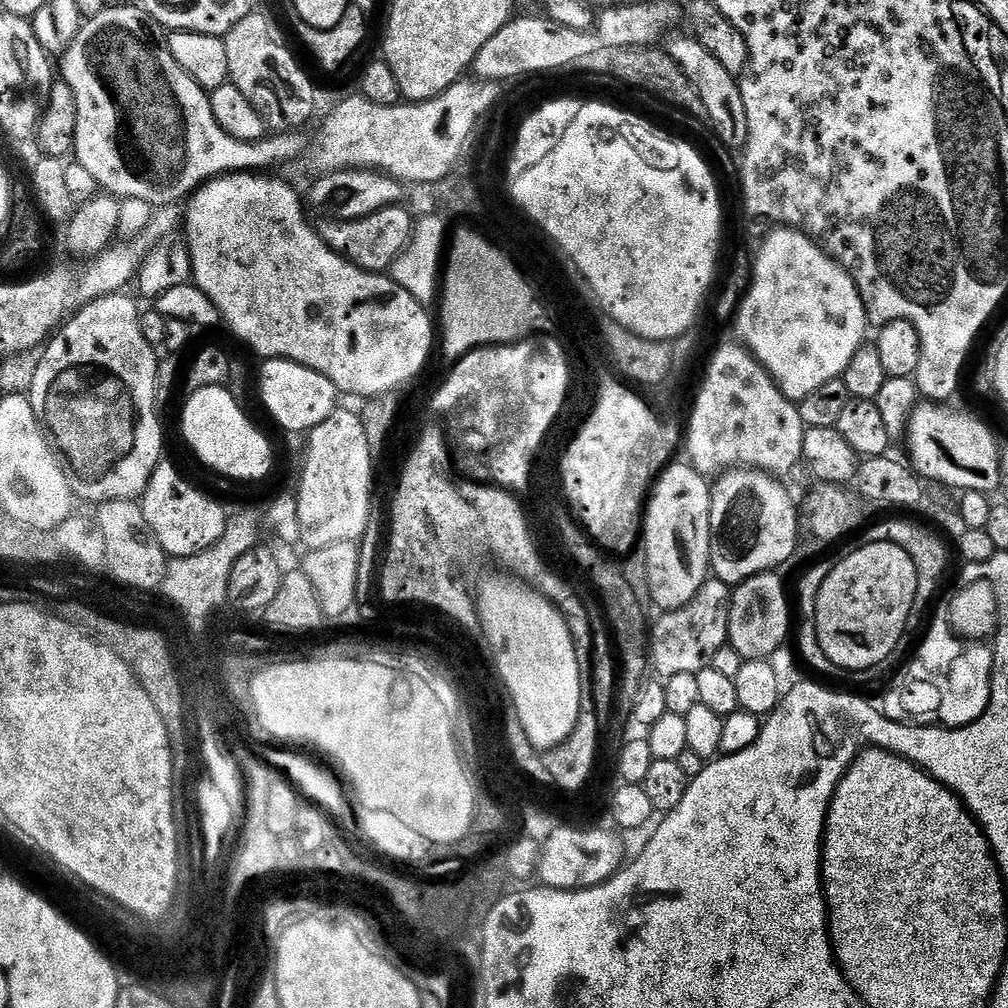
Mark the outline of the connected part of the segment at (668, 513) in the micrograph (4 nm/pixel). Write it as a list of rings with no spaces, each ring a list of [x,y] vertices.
[[[669,463],[659,473],[660,481],[651,489],[642,516],[644,568],[648,571],[648,592],[660,610],[689,604],[710,578],[710,502],[709,481],[691,463]]]

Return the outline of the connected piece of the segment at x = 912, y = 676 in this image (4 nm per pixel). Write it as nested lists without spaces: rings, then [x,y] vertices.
[[[933,611],[930,616],[932,625],[916,652],[916,657],[909,662],[908,668],[900,672],[900,677],[892,684],[892,689],[877,701],[880,720],[888,720],[888,724],[896,724],[896,728],[912,728],[912,732],[954,732],[958,726],[974,726],[974,718],[980,720],[980,712],[986,714],[988,702],[992,696],[992,688],[996,678],[990,678],[994,671],[990,668],[994,660],[994,638],[990,636],[962,636],[960,644],[952,644],[952,638],[946,630],[944,614]]]

